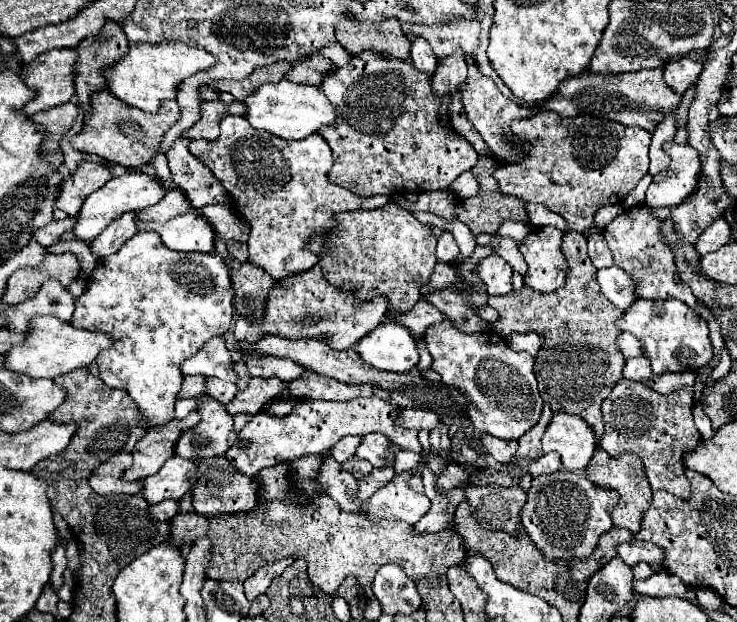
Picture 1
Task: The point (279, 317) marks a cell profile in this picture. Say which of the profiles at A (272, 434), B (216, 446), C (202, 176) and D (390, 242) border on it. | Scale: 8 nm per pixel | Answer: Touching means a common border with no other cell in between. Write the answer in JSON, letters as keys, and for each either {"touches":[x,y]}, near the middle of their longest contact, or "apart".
{"A":"apart","B":"apart","C":"apart","D":{"touches":[354,292]}}

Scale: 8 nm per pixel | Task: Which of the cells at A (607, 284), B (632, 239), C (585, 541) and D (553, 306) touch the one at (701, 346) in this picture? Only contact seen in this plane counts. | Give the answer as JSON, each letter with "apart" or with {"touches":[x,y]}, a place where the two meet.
{"A":{"touches":[631,304]},"B":{"touches":[669,299]},"C":"apart","D":{"touches":[617,324]}}

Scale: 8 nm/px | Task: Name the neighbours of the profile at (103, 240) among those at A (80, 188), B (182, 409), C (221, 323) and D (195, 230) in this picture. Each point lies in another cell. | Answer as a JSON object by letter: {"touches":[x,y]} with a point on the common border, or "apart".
{"A":"apart","B":"apart","C":{"touches":[119,248]},"D":{"touches":[136,222]}}

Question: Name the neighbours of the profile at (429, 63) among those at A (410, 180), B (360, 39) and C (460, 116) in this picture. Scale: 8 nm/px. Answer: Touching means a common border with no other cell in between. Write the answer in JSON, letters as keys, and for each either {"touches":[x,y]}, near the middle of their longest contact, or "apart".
{"A":{"touches":[418,69]},"B":{"touches":[409,51]},"C":"apart"}

